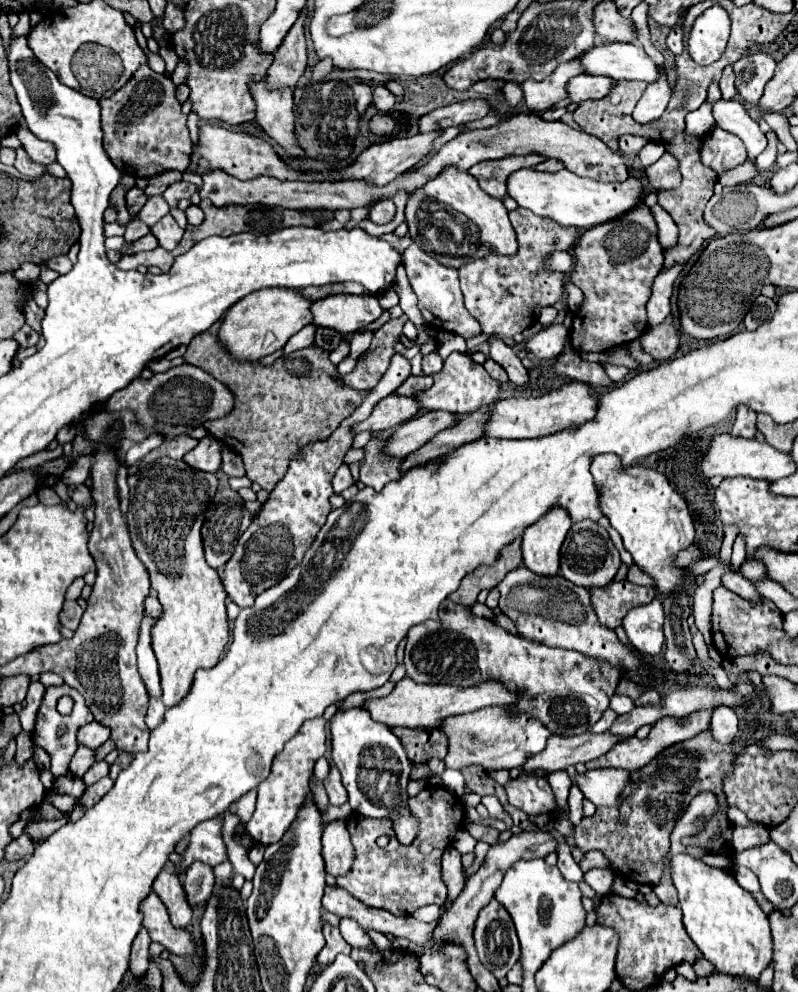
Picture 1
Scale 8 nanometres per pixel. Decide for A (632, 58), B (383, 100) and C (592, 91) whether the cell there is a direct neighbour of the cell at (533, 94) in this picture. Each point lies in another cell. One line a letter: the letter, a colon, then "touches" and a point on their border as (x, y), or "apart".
A: touches (582, 64)
B: apart
C: touches (569, 80)

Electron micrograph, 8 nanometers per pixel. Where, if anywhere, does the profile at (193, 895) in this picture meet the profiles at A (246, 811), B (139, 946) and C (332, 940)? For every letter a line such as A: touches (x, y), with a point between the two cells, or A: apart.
A: apart
B: apart
C: apart

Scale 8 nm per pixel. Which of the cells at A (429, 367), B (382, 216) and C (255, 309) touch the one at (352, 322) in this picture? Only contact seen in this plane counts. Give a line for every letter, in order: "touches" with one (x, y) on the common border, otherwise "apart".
A: apart
B: apart
C: touches (311, 311)

